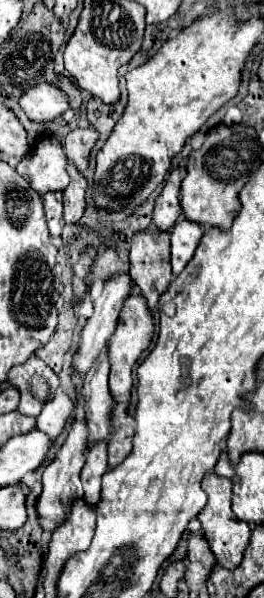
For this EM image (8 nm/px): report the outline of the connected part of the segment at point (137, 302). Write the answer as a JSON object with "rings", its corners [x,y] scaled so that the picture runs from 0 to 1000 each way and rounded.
{"rings":[[[489,495],[458,515],[451,542],[413,569],[413,605],[420,605],[420,625],[413,625],[413,649],[420,662],[443,676],[489,676],[496,669],[496,649],[504,649],[504,612],[527,602],[534,589],[549,589],[580,565],[580,532],[549,512],[549,502],[534,495]]]}

